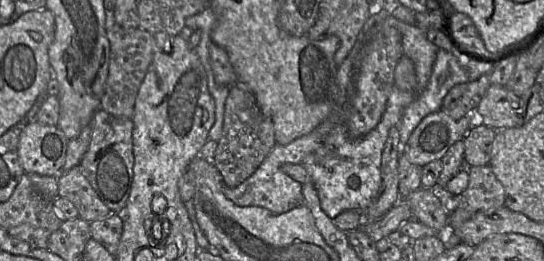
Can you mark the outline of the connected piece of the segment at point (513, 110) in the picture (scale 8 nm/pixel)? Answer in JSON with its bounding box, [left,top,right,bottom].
[477,84,520,130]

